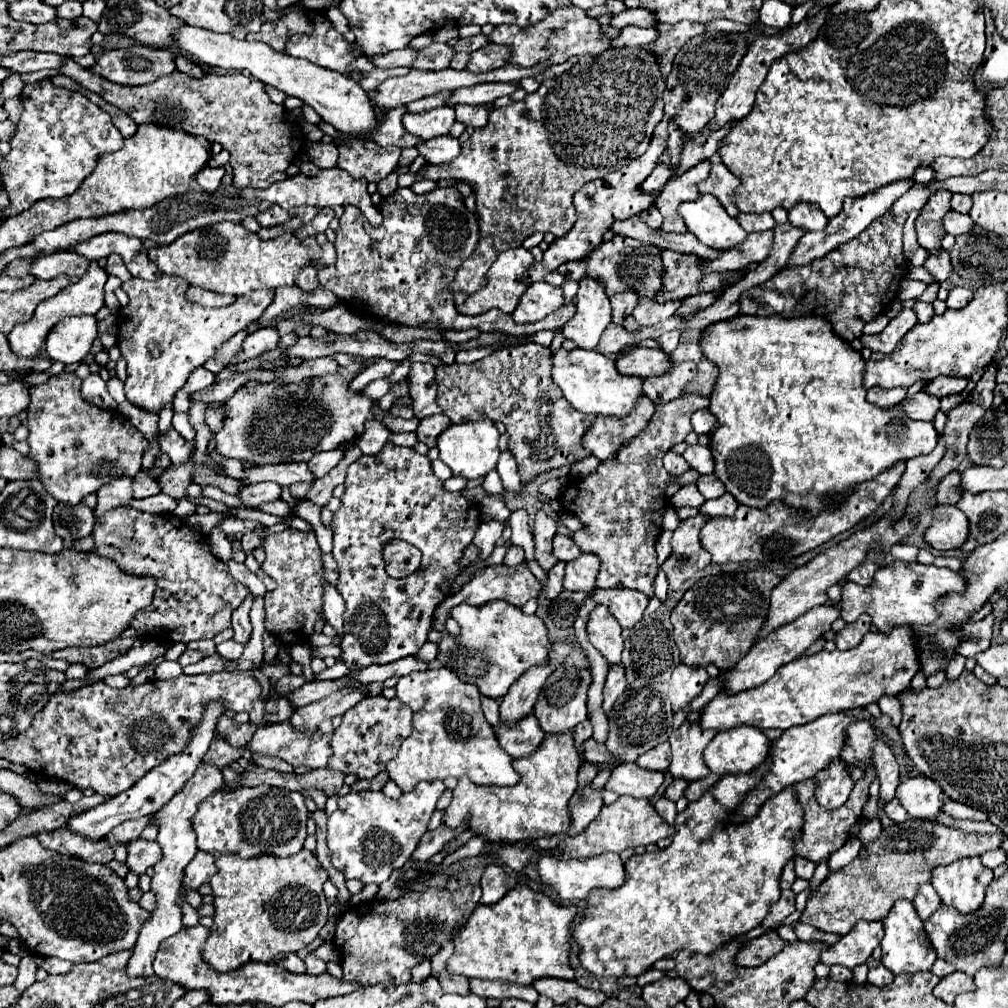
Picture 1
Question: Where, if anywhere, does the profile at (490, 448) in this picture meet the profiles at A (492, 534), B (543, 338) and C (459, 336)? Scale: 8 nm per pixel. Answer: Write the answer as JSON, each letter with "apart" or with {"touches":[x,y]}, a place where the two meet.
{"A":"apart","B":"apart","C":"apart"}

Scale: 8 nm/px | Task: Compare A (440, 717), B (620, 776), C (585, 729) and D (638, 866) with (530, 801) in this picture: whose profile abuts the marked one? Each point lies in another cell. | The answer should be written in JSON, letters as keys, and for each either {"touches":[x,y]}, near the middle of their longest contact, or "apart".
{"A":{"touches":[495,785]},"B":"apart","C":{"touches":[574,741]},"D":"apart"}

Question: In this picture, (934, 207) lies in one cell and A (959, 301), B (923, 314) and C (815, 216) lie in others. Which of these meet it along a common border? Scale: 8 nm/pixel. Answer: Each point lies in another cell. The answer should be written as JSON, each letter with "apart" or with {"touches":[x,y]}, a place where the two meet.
{"A":"apart","B":"apart","C":"apart"}

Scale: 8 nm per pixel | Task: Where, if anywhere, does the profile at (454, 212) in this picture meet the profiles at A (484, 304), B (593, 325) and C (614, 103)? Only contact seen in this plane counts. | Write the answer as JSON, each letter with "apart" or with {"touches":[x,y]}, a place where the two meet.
{"A":{"touches":[481,313]},"B":{"touches":[571,317]},"C":{"touches":[466,258]}}

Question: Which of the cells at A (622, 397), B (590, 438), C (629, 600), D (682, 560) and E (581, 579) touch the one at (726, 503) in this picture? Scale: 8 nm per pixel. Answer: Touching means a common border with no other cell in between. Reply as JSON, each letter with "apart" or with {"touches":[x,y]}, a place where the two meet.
{"A":"apart","B":"apart","C":"apart","D":{"touches":[704,513]},"E":"apart"}

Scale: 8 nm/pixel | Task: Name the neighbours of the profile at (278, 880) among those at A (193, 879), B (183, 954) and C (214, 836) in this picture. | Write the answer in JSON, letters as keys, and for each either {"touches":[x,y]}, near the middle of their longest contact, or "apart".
{"A":{"touches":[216,867]},"B":{"touches":[225,971]},"C":{"touches":[259,855]}}

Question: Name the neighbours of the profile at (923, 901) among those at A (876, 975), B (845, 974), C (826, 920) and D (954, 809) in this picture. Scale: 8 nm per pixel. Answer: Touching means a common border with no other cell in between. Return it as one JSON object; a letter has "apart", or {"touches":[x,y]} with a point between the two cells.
{"A":"apart","B":"apart","C":{"touches":[917,889]},"D":"apart"}

